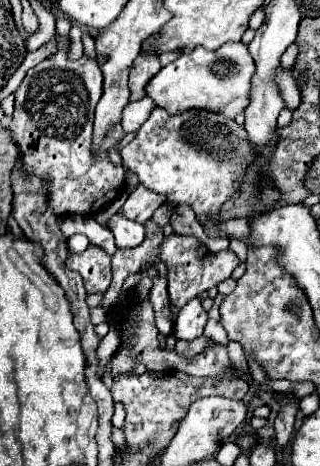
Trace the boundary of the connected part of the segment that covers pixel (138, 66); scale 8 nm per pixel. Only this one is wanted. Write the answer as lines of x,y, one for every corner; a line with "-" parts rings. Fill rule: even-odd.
139,55
131,67
129,73
129,89
131,89
131,99
141,99
145,95
145,83
161,69
161,63
153,55

